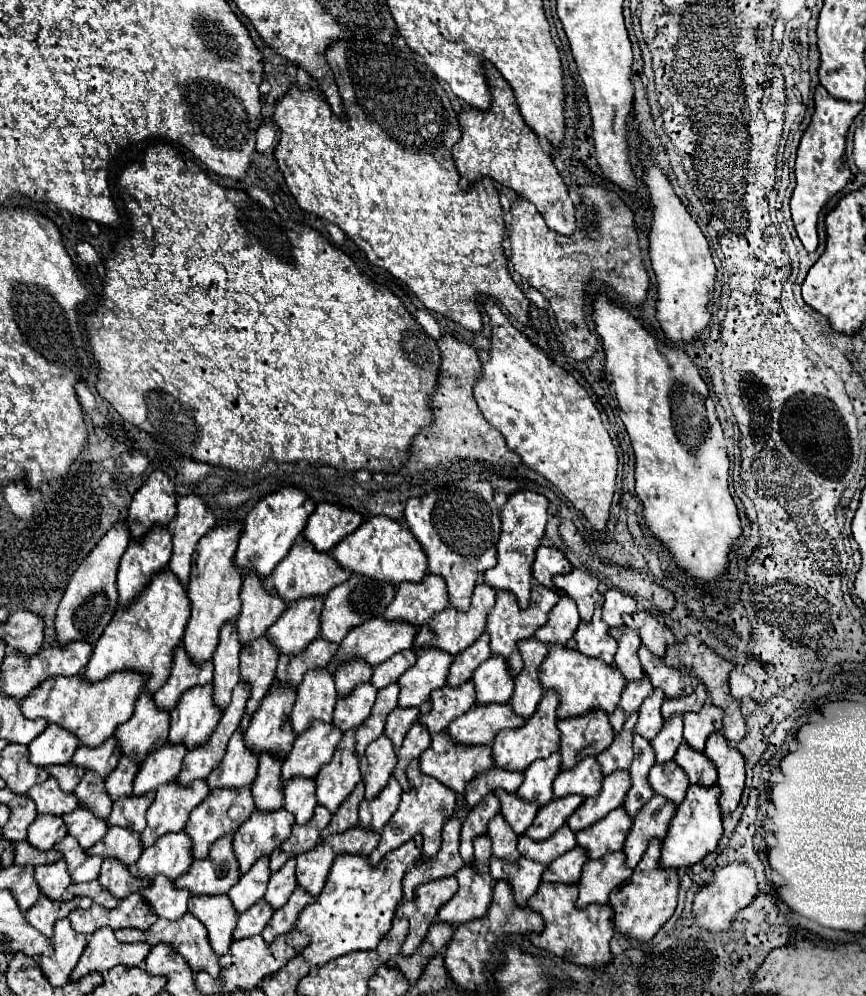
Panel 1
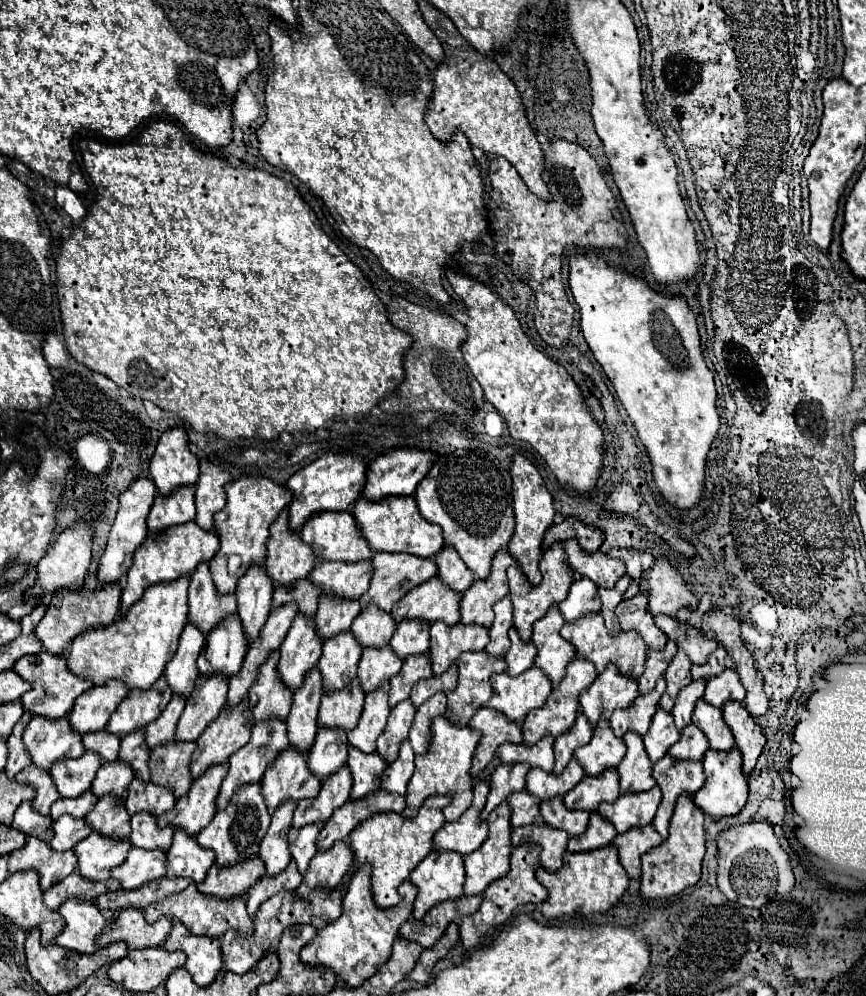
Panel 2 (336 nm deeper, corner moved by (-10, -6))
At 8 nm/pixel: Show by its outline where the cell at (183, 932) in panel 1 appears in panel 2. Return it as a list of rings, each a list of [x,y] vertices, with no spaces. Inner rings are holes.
[[[192,883],[190,887],[186,887],[182,893],[176,893],[176,895],[170,895],[170,897],[164,897],[156,903],[150,903],[150,907],[146,907],[146,921],[148,923],[154,923],[158,917],[162,915],[172,915],[174,919],[182,921],[190,933],[194,935],[208,935],[208,937],[220,937],[222,933],[226,933],[230,927],[234,927],[240,935],[250,935],[252,931],[252,919],[246,911],[246,895],[240,895],[240,897],[232,897],[232,899],[218,899],[218,897],[212,897],[212,895],[204,895],[198,891],[198,887]]]

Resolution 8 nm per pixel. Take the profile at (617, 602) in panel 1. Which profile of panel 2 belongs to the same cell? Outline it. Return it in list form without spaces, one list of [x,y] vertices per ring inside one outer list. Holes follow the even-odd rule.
[[[610,549],[608,551],[610,557],[618,557],[626,563],[626,573],[630,575],[630,587],[628,591],[624,593],[624,599],[626,597],[634,597],[640,589],[638,589],[638,579],[640,575],[650,569],[650,553],[648,551],[640,551],[640,549]]]

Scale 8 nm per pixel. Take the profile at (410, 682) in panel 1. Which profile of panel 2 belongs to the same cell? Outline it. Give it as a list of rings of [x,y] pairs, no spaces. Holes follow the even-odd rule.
[[[434,621],[430,627],[430,653],[434,675],[446,671],[462,653],[482,651],[488,645],[488,629],[482,625],[446,625]]]

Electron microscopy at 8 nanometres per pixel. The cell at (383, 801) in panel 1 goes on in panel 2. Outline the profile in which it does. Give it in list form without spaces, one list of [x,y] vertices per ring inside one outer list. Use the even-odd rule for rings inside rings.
[[[402,741],[398,759],[390,763],[382,773],[382,789],[406,795],[406,785],[414,773],[414,751],[410,741]]]

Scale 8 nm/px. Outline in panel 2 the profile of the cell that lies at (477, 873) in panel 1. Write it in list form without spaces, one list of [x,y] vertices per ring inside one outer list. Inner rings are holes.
[[[504,801],[500,803],[488,817],[488,827],[490,827],[490,835],[488,839],[482,843],[482,847],[478,847],[476,851],[472,851],[470,855],[464,857],[464,865],[466,865],[466,883],[464,883],[464,895],[480,895],[484,893],[484,889],[508,875],[510,871],[510,851],[512,851],[512,841],[510,841],[510,833],[512,833],[512,825],[510,825],[510,805]]]

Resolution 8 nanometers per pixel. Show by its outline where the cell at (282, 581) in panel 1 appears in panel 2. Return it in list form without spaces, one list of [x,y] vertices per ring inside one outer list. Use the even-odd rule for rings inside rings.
[[[320,511],[314,513],[304,525],[300,535],[304,537],[304,543],[308,543],[314,549],[314,555],[322,561],[366,561],[372,559],[372,551],[366,545],[366,539],[360,533],[360,525],[348,511]]]

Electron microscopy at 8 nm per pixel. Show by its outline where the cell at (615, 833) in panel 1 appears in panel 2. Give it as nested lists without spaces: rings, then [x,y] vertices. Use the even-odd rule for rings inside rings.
[[[652,787],[644,793],[622,793],[614,803],[602,803],[598,813],[614,823],[618,833],[628,831],[630,827],[642,827],[654,819],[654,813],[660,805],[662,793],[658,787]]]

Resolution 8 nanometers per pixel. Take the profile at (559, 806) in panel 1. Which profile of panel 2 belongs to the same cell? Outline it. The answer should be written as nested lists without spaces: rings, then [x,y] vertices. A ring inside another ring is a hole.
[[[616,769],[602,771],[602,775],[586,775],[572,791],[564,795],[568,809],[596,811],[602,801],[614,803],[620,795],[620,775]]]

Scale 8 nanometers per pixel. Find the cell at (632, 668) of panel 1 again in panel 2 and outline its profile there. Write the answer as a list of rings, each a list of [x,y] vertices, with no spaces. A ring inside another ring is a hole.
[[[640,591],[632,599],[624,599],[616,607],[620,627],[622,627],[622,631],[636,629],[650,647],[664,647],[668,637],[654,625],[654,619],[652,619],[650,611],[646,609],[646,599],[648,599],[648,591]]]

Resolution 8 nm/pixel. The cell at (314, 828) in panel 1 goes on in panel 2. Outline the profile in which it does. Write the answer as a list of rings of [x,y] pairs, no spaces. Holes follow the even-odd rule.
[[[346,765],[338,769],[334,775],[328,775],[326,781],[322,781],[322,789],[314,799],[302,799],[302,803],[298,803],[292,827],[298,829],[308,823],[328,821],[332,811],[350,799],[350,789],[352,789],[352,775]]]

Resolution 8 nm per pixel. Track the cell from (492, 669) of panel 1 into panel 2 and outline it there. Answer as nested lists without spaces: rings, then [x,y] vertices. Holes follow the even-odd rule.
[[[516,627],[510,629],[510,641],[512,647],[506,653],[506,663],[508,663],[508,673],[510,675],[520,675],[522,671],[530,669],[534,665],[534,657],[536,657],[536,647],[532,643],[524,643],[516,631]]]

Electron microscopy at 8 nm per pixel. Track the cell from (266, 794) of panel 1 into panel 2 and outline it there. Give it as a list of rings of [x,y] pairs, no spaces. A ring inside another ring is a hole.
[[[314,667],[304,677],[304,683],[294,691],[294,703],[286,719],[288,739],[298,751],[308,751],[314,743],[318,731],[320,697],[322,697],[322,675],[320,669]]]

